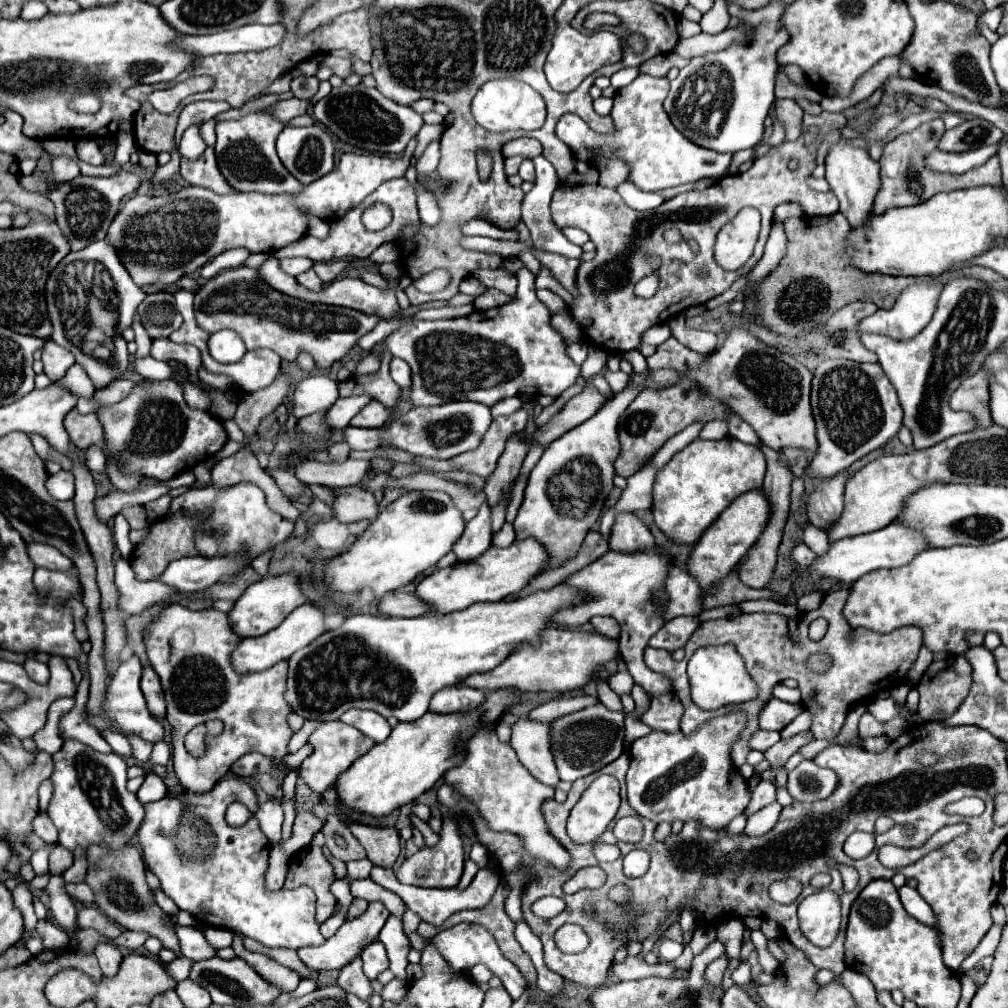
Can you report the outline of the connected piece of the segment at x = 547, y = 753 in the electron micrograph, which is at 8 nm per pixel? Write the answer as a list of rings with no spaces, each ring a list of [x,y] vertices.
[[[520,718],[512,726],[510,746],[514,748],[518,760],[528,772],[542,784],[552,788],[558,786],[560,778],[556,772],[552,748],[550,748],[550,722],[536,722],[530,718]]]

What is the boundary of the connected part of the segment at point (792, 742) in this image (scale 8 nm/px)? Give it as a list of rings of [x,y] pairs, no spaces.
[[[806,730],[805,732],[796,734],[796,736],[786,740],[786,742],[780,740],[780,742],[774,744],[772,748],[768,748],[768,750],[764,752],[764,756],[766,756],[766,760],[770,762],[772,778],[775,779],[780,766],[784,766],[784,762],[786,762],[796,750],[808,744],[808,742],[812,742],[812,740],[814,740],[814,734],[812,734],[810,730]]]

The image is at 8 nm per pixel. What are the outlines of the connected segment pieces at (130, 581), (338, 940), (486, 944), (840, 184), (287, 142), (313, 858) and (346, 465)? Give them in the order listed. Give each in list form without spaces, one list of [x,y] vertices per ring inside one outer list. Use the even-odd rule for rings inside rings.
[[[120,558],[116,564],[114,584],[118,588],[118,608],[130,614],[140,614],[152,604],[164,604],[170,594],[176,590],[158,582],[140,582],[136,580],[128,560]]]
[[[372,902],[362,916],[344,922],[344,924],[338,928],[338,932],[336,932],[332,938],[328,938],[322,946],[300,948],[300,950],[298,950],[298,956],[300,956],[300,960],[302,960],[308,968],[312,968],[312,970],[330,970],[330,968],[340,970],[340,968],[344,968],[346,964],[350,964],[350,960],[354,960],[354,956],[360,956],[360,952],[362,952],[362,948],[366,948],[366,944],[372,944],[372,942],[378,938],[378,934],[380,934],[380,930],[382,930],[382,926],[386,924],[386,920],[388,920],[388,912],[386,912],[384,904]]]
[[[458,924],[458,926],[454,926],[454,928],[448,928],[448,930],[444,930],[444,932],[438,932],[438,934],[430,940],[430,944],[434,944],[434,948],[442,954],[442,958],[444,958],[444,960],[452,966],[452,970],[456,970],[456,972],[466,972],[466,970],[472,968],[474,964],[486,964],[486,966],[502,980],[502,984],[504,984],[504,988],[508,990],[508,994],[512,996],[512,1000],[518,1000],[518,998],[526,992],[526,988],[528,988],[528,984],[526,984],[522,972],[518,970],[518,966],[516,966],[514,962],[510,962],[510,960],[500,952],[500,948],[496,946],[494,936],[488,934],[488,930],[482,928],[480,924]]]
[[[840,138],[840,142],[830,146],[824,166],[826,166],[826,180],[830,184],[830,190],[836,194],[840,202],[840,212],[850,220],[850,226],[862,226],[866,218],[872,214],[872,202],[880,188],[878,162],[874,162],[864,148],[854,146],[846,138]]]
[[[316,122],[310,128],[284,126],[284,130],[278,136],[276,150],[288,172],[302,184],[310,184],[334,168],[334,142],[328,134],[328,128],[322,126],[320,122]]]
[[[310,844],[308,848],[296,852],[290,858],[288,864],[288,874],[284,888],[294,888],[300,884],[308,884],[318,898],[318,914],[316,920],[324,922],[326,918],[332,916],[336,898],[330,892],[330,884],[336,880],[332,864],[324,858],[322,848],[316,844]]]
[[[346,460],[342,464],[322,464],[322,462],[298,462],[292,470],[304,484],[320,484],[326,488],[354,486],[362,480],[370,462]]]

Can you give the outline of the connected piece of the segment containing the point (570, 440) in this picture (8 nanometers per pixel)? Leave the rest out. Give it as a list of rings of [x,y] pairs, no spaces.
[[[629,385],[620,394],[612,396],[594,418],[554,440],[534,466],[524,492],[524,502],[514,520],[514,530],[516,540],[534,538],[546,548],[546,570],[560,568],[564,562],[574,558],[584,536],[598,522],[604,502],[614,488],[614,460],[620,452],[618,420],[641,390],[640,386]]]

